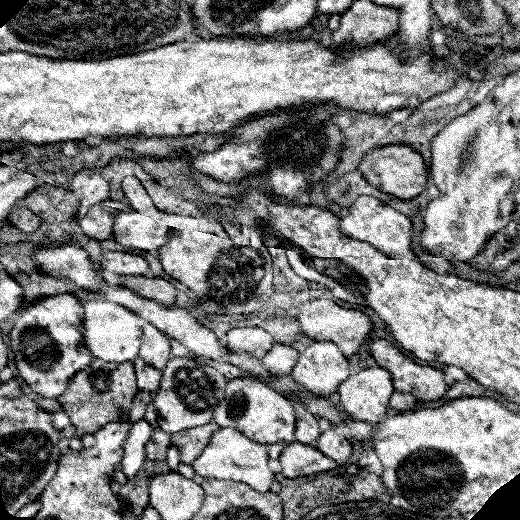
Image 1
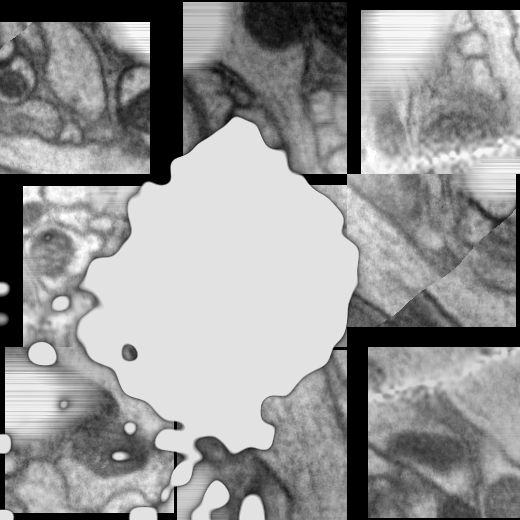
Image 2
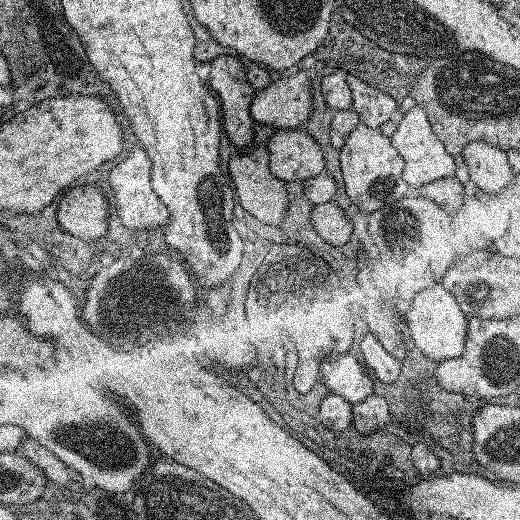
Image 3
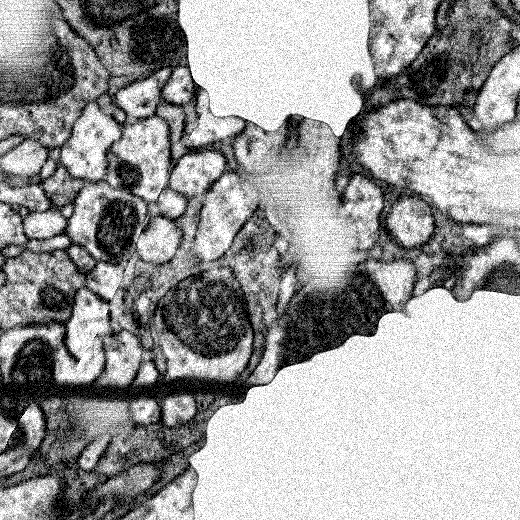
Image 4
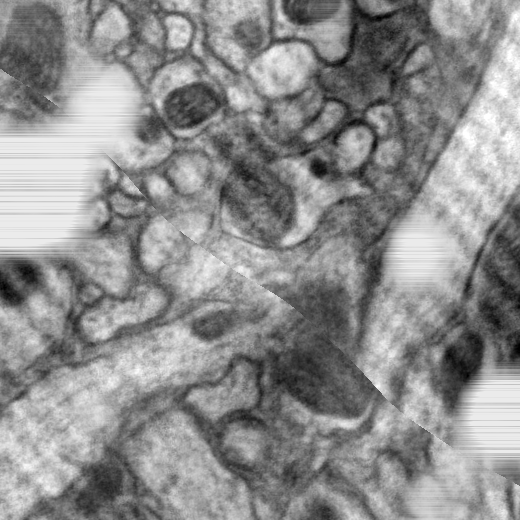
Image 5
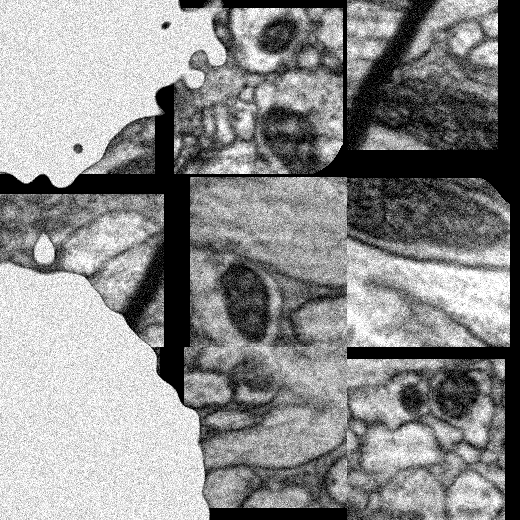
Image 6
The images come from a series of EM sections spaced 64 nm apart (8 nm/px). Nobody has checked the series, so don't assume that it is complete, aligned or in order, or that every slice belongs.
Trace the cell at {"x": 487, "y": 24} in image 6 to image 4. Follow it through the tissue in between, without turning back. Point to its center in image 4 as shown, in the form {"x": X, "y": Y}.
{"x": 174, "y": 116}

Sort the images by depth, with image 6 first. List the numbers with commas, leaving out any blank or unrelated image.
6, 2, 1, 3, 5, 4

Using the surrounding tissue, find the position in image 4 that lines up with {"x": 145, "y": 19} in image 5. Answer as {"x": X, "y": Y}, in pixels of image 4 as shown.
{"x": 24, "y": 194}

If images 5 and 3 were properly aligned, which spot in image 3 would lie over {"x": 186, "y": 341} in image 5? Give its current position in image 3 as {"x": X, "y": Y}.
{"x": 198, "y": 164}

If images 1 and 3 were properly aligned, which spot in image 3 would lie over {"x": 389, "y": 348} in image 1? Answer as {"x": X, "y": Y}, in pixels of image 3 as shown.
{"x": 229, "y": 126}

